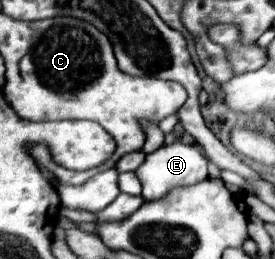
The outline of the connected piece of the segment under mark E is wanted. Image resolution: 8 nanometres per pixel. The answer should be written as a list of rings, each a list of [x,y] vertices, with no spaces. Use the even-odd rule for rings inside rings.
[[[174,142],[174,144],[166,144],[162,148],[158,148],[156,152],[148,154],[144,164],[136,170],[136,176],[142,182],[142,198],[156,200],[156,198],[164,196],[164,192],[168,192],[168,188],[196,184],[196,182],[208,178],[208,160],[200,152],[200,148],[188,146],[182,142]]]

